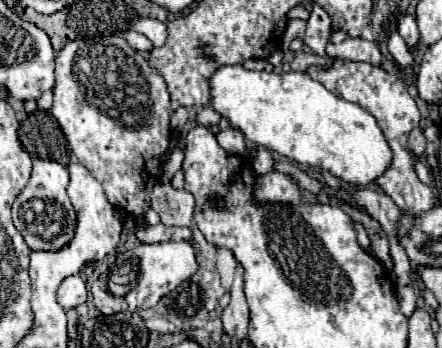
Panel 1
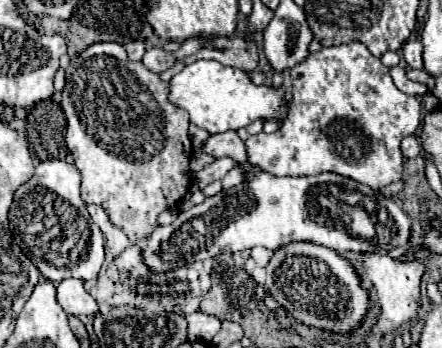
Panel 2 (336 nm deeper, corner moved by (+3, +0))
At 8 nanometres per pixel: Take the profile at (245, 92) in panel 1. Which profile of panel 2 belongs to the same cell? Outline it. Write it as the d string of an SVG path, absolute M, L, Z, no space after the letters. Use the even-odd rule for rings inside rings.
M197 60L187 64L169 82L169 100L189 112L189 120L207 130L209 134L219 134L227 130L239 130L255 120L275 120L283 122L287 118L289 104L285 102L283 86L255 86L247 72L231 66L223 66L215 60Z

